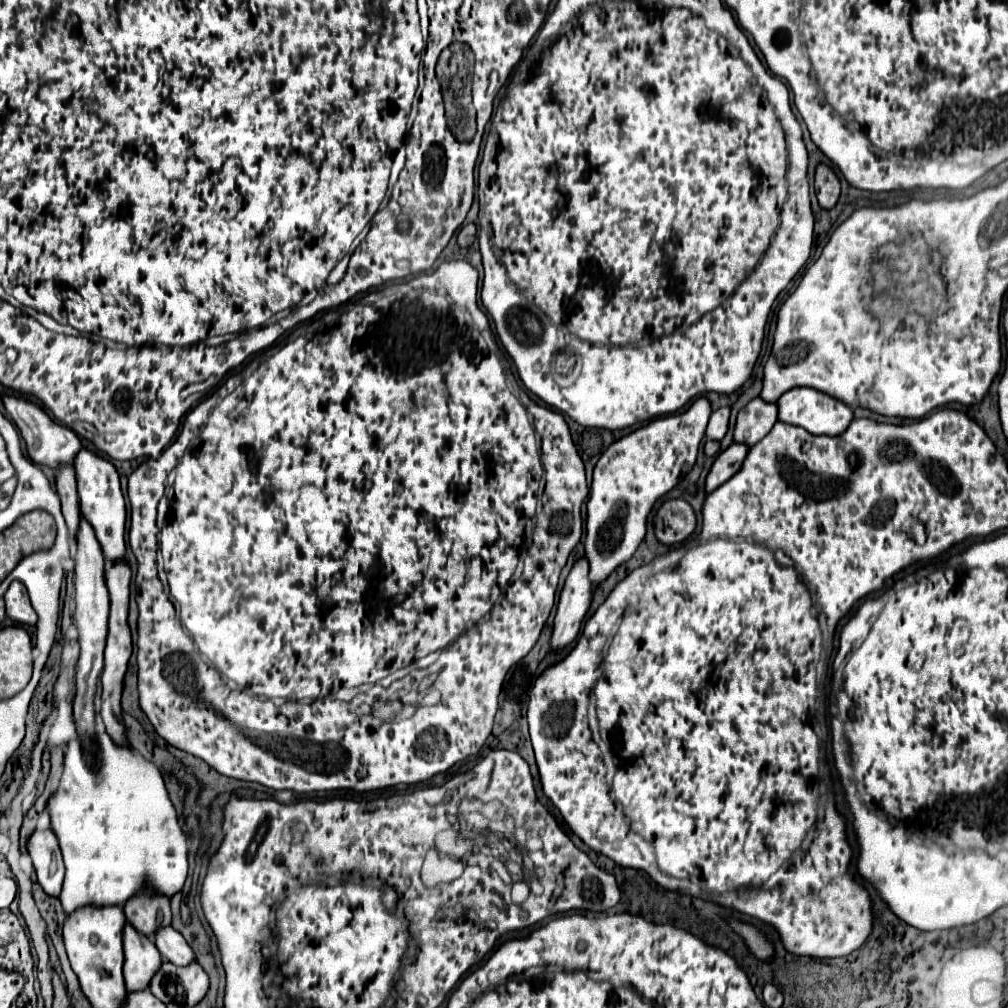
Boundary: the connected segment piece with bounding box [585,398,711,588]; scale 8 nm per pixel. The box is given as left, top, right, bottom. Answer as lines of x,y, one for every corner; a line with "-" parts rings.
697,398
681,416
661,416
639,430
613,442
593,470
587,498
585,558
589,560
589,580
597,588
615,568
629,562
647,534
647,516
655,502
665,496
683,474
687,474
699,452
711,416
707,398

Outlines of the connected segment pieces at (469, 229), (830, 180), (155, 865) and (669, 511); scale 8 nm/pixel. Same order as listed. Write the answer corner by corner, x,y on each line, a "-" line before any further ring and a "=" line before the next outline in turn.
465,224
465,226
461,228
459,236
457,236
459,246
461,246
461,248
471,246
471,244
473,244
473,240
475,240
475,236
477,236
477,228
475,228
475,224
=
825,164
817,166
817,172
815,172
815,194
817,194
819,206
823,210
831,210
837,204
839,180
837,180
835,172
829,166
825,166
=
97,718
97,736
95,736
95,744
97,744
97,768
89,766
89,762
85,760
85,754
83,754
83,744
79,738
73,738
69,742
69,750
67,750
67,756
65,756
65,768
63,768
63,776
59,780
59,788
57,792
51,796
49,800
49,814
51,814
51,826
53,826
53,832
55,836
59,838
59,846
61,846
61,852
63,852
63,862
65,862
65,882
63,882
63,892
59,896
61,904
63,904
63,910
65,914
73,914
77,908
83,908
83,906
97,906
97,908
103,908
103,906
123,906
127,900
131,900
133,896
141,894
141,892
147,892
147,894
163,894
167,898
175,896
183,884
185,884
185,878
187,878
187,844
185,844
185,836
183,836
183,830
179,828
179,822
177,822
177,812
169,800
169,794
167,794
167,788
165,788
165,782
161,780
161,772
159,768
145,760
137,750
129,748
129,746
121,746
121,744
115,744
111,740
111,736
105,732
105,726
101,722
101,718
=
667,500
655,514
655,536
663,544
679,544
697,528
697,518
689,502

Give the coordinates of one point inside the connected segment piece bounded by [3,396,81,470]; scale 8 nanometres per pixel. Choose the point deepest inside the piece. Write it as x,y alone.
49,443

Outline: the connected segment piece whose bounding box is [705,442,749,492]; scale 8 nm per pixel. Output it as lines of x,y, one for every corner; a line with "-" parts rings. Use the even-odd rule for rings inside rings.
731,444
727,450
723,450
717,460
711,466
711,472
707,474
705,480
705,488
707,492
713,492
715,488
719,488
721,484
725,484
733,474
737,474
743,466
743,460
749,452
747,444

